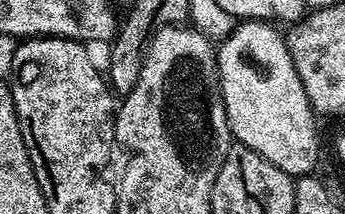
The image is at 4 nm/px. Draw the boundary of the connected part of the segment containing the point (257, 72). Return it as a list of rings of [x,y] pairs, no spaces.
[[[243,20],[235,24],[228,36],[221,38],[216,49],[218,86],[222,92],[231,138],[297,179],[317,170],[314,168],[318,165],[318,125],[314,122],[316,114],[304,91],[304,83],[300,83],[300,75],[296,75],[296,63],[292,63],[285,36],[273,28],[275,26],[269,20]]]

